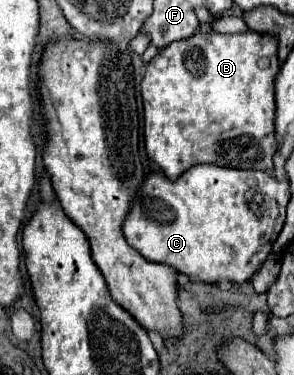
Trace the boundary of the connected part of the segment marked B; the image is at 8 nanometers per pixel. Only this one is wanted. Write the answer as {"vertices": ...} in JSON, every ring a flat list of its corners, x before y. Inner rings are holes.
{"vertices":[[255,31,239,35,195,33,185,41,169,43,149,61,141,81,141,97,145,109,145,151,149,159,155,161,171,181,199,163,251,169,259,157,259,169,271,169,275,153,273,79,277,71,277,39,273,35,261,35],[261,57,271,61,267,69,257,65]]}

